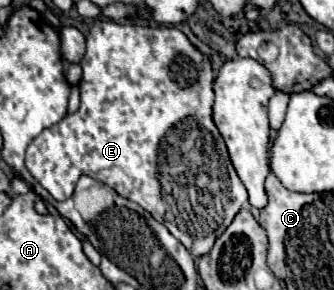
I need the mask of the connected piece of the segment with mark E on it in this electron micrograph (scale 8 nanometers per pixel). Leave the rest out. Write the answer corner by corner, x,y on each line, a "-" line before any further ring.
96,21
90,29
90,35
86,37
88,47
86,47
86,55
82,59
82,81
80,81
80,109
76,113
70,113
66,119
62,119
60,123
44,129
26,149
26,169
32,173
32,177
56,199
56,201
66,201
72,197
74,193
74,185
82,175
88,175
92,179
98,179
102,183
106,183
108,187
112,187
116,193
120,193
126,199
132,199
134,203
138,203
142,209
146,209
148,213
152,213
152,217
156,221
160,221
162,225
166,225
166,229
196,257
208,255
208,251
214,247
216,237
220,237
224,233
224,229
232,223
232,219
240,213
242,207
248,205
248,193
246,187
242,185
242,181
236,175
236,169
232,167
232,161
228,157
228,149
226,143
212,119
212,103
214,103
214,91
212,91
212,83
214,83
214,75
212,75
212,67
210,67
210,59
208,55
200,53
190,41
188,37
178,31
176,27
164,27
164,29
150,29
150,27
142,27
142,25
120,25
120,23
106,23
106,21

